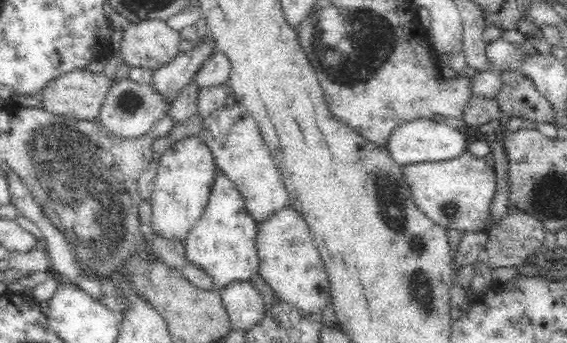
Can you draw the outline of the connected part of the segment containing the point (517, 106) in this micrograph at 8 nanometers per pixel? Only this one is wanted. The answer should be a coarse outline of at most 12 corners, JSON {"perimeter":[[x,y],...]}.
{"perimeter":[[522,69],[498,70],[501,119],[551,122],[551,104]]}

